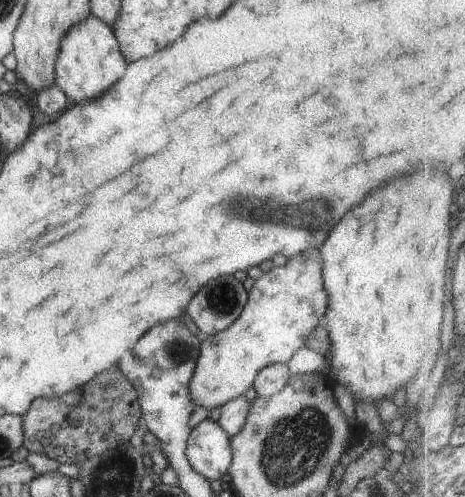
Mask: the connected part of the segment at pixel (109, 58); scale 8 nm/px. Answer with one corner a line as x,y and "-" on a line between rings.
91,14
63,39
55,67
55,85
67,95
71,104
92,101
109,92
124,76
128,66
112,28

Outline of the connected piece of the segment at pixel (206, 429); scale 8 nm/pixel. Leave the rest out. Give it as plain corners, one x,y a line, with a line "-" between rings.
206,418
190,432
186,457
192,469
205,480
221,480
233,460
231,436
217,422

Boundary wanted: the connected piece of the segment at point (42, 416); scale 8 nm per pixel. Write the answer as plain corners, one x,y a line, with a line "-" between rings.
112,368
108,372
102,372
98,376
88,379
86,384
73,388
71,391
52,398
38,398
30,404
28,412
22,416
22,426
24,428
23,446
30,453
42,454
60,463
76,464
98,456
100,452
108,448
118,448
120,444
128,442
132,434
136,432
138,420
141,417
141,406
136,394
136,390
130,380
122,374
119,368

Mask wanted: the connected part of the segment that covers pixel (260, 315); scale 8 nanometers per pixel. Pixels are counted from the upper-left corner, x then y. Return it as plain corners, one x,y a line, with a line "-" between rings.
316,252
292,258
286,266
272,268
255,281
240,317
223,332
201,344
189,383
192,403
207,411
221,409
254,385
257,373
273,363
288,363
323,320
327,291
323,288
321,260

